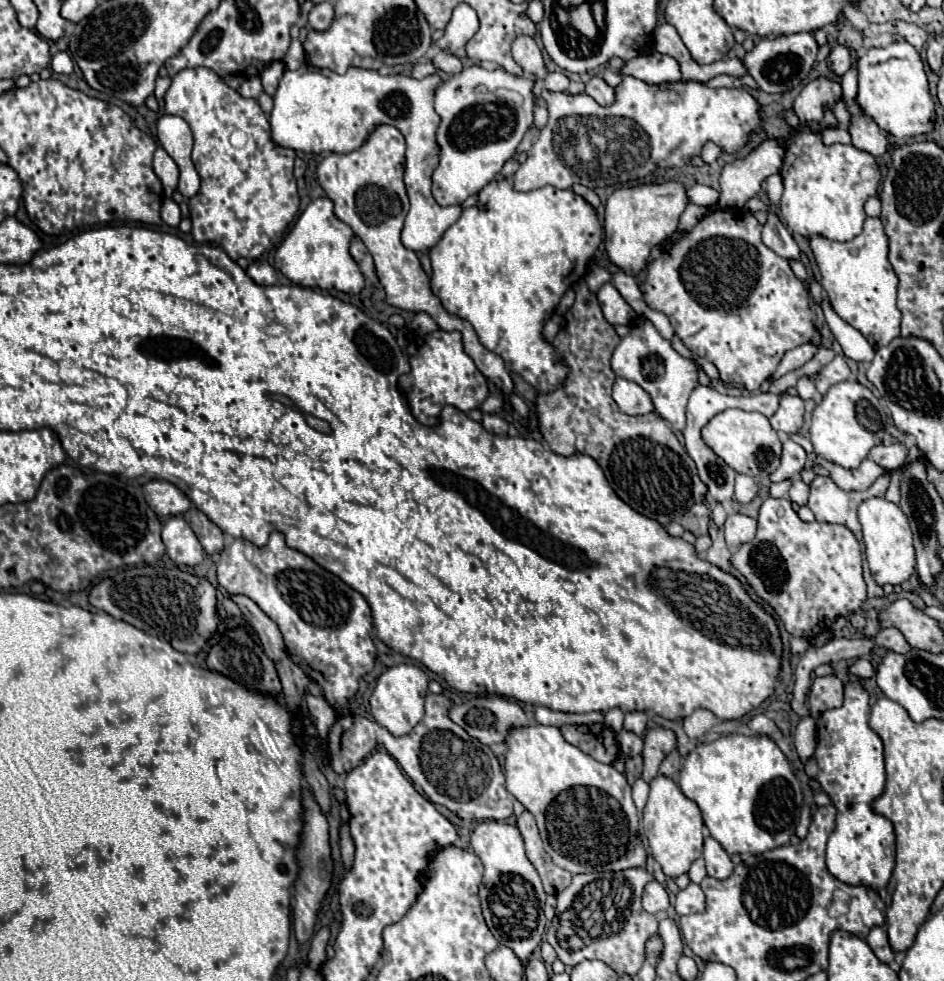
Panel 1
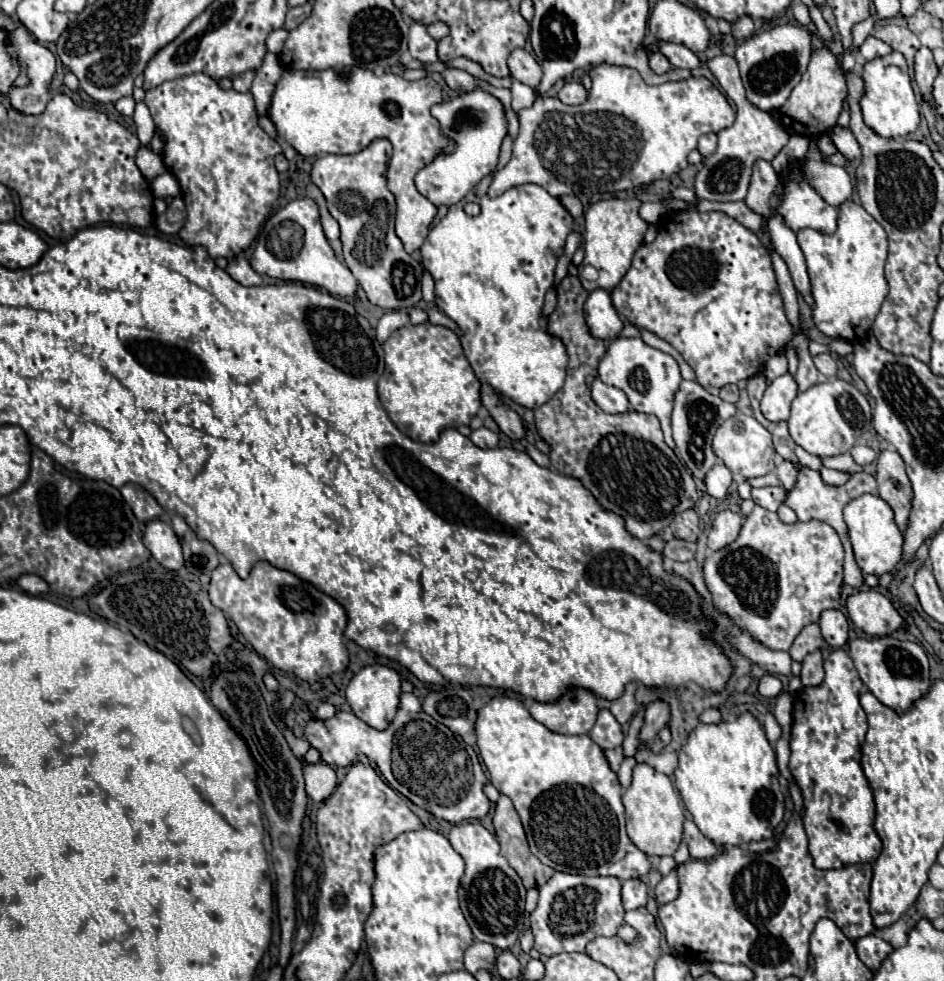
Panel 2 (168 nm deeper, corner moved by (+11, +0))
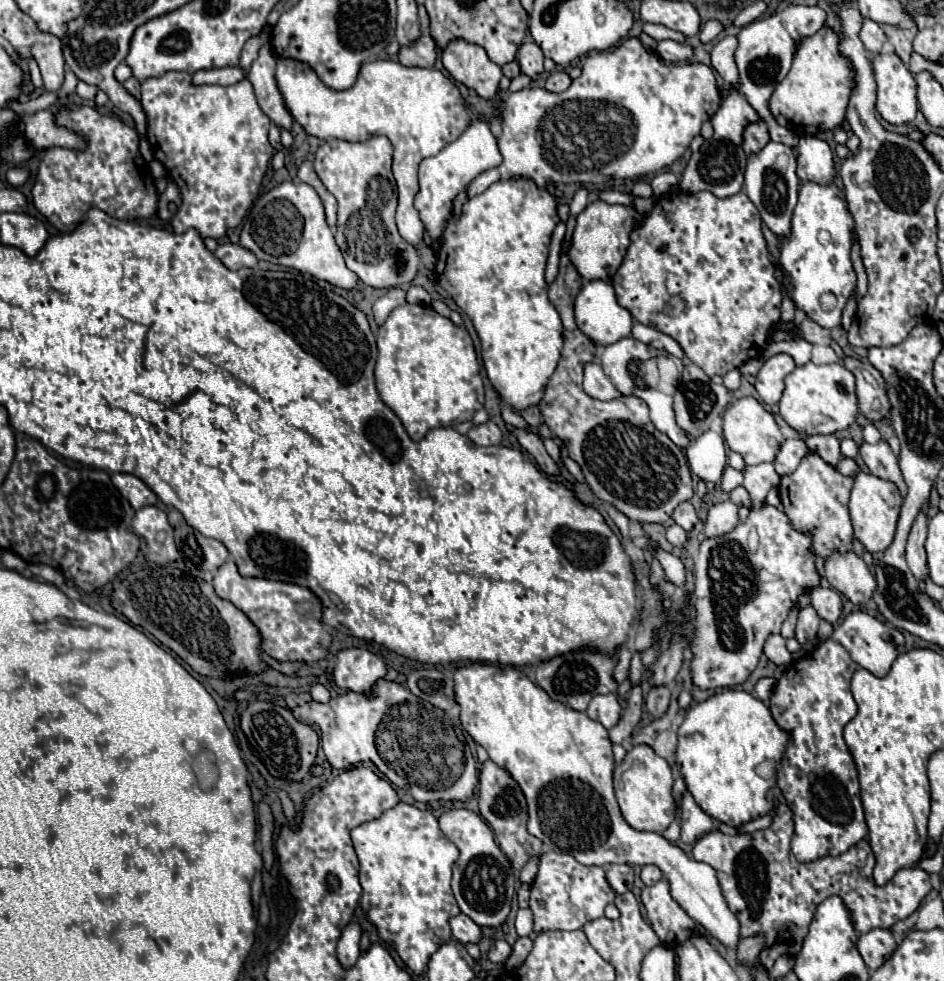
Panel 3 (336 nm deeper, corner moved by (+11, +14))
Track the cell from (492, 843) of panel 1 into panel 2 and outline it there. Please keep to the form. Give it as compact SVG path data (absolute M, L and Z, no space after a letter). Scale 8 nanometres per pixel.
M480 823L454 825L448 841L454 851L466 861L466 871L460 879L460 909L478 941L490 943L498 949L510 949L524 931L524 899L526 887L520 883L516 871L500 855L498 839Z

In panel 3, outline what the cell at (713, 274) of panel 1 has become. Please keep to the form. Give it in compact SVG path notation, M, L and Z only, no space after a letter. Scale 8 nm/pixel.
M700 191L700 193L692 193L692 195L676 193L676 195L664 195L664 197L660 197L656 201L652 213L644 219L644 223L636 231L632 231L628 253L624 257L622 267L614 275L612 285L614 285L614 291L616 291L618 303L624 309L628 309L636 321L640 321L644 325L650 325L650 327L656 327L662 333L674 337L680 343L680 347L684 349L686 357L694 365L698 365L710 377L712 375L724 375L730 369L740 367L746 359L760 357L762 351L766 349L766 345L770 343L770 337L772 337L772 333L776 329L776 323L780 321L782 293L780 293L780 283L774 279L774 263L770 261L766 239L762 235L762 219L760 219L758 209L748 199L748 195L742 193L742 191L736 193L736 195L732 195L732 197L724 197L724 199L720 199L720 197L716 197L716 195L708 193L708 191Z

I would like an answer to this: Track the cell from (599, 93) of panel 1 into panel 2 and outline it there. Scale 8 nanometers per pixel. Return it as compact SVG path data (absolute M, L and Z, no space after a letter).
M570 81L570 83L566 83L560 91L558 91L558 99L562 101L562 103L566 103L566 105L580 105L580 103L584 103L584 99L586 99L586 89L582 87L582 83L578 83L578 81Z

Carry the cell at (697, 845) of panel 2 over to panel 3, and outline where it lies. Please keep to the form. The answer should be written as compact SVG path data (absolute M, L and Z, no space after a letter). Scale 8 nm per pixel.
M690 793L684 795L682 799L682 841L684 843L696 843L702 835L710 833L714 829L714 819L710 815L706 815L696 801L692 799Z

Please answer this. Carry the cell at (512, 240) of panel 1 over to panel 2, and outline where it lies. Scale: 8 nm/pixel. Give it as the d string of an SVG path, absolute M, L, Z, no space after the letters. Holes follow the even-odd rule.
M518 185L508 189L506 193L502 193L496 199L490 199L488 195L484 197L476 197L474 193L468 193L460 203L452 205L446 213L446 217L428 233L424 245L422 245L422 265L428 269L428 273L432 275L434 283L436 283L436 305L458 323L458 327L464 331L462 335L462 349L478 377L480 383L490 385L494 391L498 391L504 397L510 397L514 403L526 407L526 409L536 409L540 405L544 405L548 399L552 399L552 395L564 385L564 377L566 377L566 365L568 365L568 355L566 355L566 347L564 343L548 333L548 319L542 315L542 305L544 305L544 295L546 291L552 287L554 283L554 267L558 257L564 251L564 243L566 243L566 235L574 229L574 219L566 213L566 209L562 207L562 203L548 195L548 191L544 191L540 185ZM466 203L478 203L480 205L480 215L478 217L470 217L464 213L464 205Z

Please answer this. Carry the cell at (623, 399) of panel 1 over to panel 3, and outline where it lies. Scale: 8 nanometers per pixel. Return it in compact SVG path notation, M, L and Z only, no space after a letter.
M588 363L584 369L584 391L600 401L610 401L620 397L620 391L612 385L612 381L604 375L598 363Z

